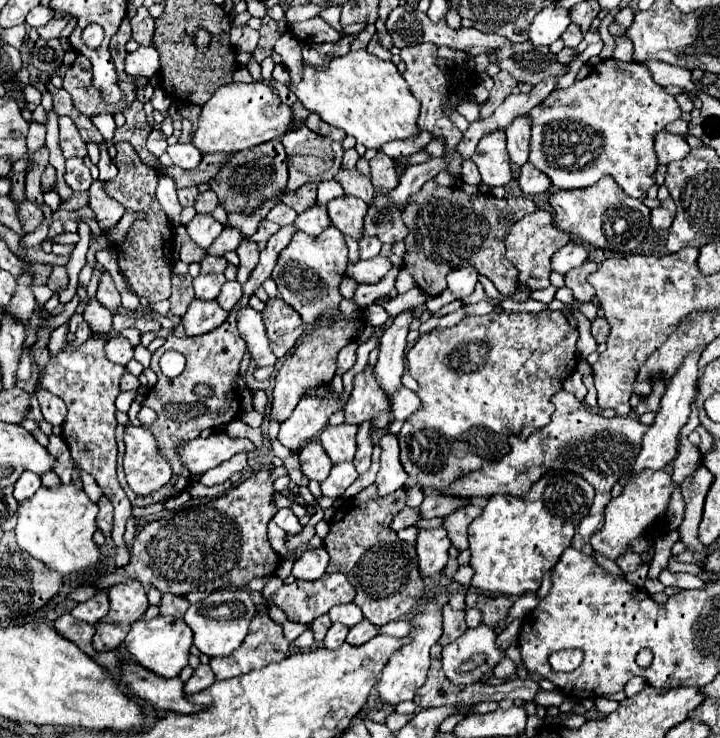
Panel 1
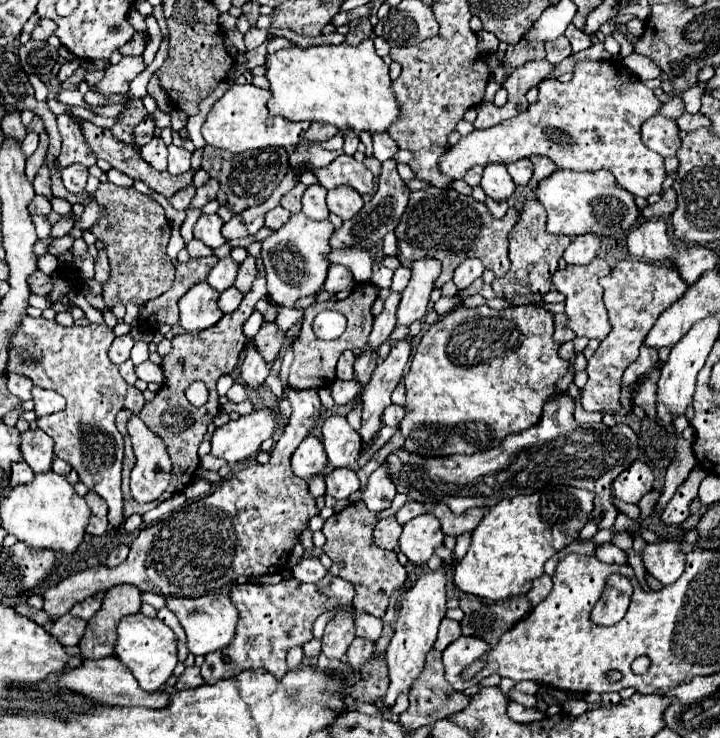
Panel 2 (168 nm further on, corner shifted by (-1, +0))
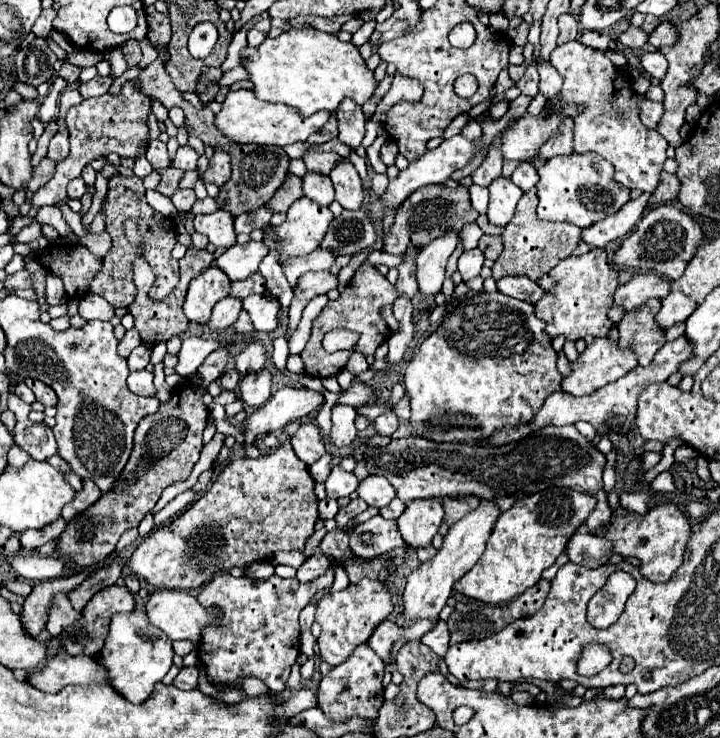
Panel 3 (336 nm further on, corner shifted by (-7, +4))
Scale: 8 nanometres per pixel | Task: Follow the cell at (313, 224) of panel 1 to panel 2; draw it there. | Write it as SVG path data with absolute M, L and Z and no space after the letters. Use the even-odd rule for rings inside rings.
M320 184L310 186L302 196L302 212L310 220L326 220L330 216L326 208L326 188L322 188Z

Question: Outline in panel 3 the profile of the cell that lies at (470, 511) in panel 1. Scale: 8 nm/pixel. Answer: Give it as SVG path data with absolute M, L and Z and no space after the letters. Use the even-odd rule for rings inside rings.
M466 496L466 498L444 498L442 506L444 506L444 522L448 526L452 526L454 522L458 522L466 512L470 512L472 508L476 508L480 500L476 496Z

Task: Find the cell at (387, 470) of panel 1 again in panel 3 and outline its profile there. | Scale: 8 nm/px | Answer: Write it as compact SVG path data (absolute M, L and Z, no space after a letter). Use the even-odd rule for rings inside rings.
M368 476L358 486L356 492L368 506L376 506L376 508L388 506L396 496L396 490L388 480L384 480L384 476Z

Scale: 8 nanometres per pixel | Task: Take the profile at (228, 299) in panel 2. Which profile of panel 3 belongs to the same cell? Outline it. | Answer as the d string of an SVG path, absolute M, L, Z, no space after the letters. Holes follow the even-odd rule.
M226 296L224 300L220 300L220 302L214 306L214 310L212 310L212 320L208 322L208 328L214 330L214 332L224 330L224 328L230 328L230 326L236 322L240 310L242 310L242 302L232 300L230 296Z

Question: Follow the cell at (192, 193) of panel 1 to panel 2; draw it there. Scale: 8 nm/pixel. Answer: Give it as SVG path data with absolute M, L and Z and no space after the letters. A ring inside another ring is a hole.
M188 186L188 188L184 188L184 190L178 190L178 192L170 198L170 204L172 204L176 210L186 210L188 204L190 204L190 200L194 198L194 192L196 192L194 186Z

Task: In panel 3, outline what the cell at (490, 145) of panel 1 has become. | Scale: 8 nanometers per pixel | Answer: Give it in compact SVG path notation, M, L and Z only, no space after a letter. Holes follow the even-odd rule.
M498 178L490 186L490 204L488 204L488 220L494 226L506 226L514 216L516 204L522 198L522 190L512 184L512 180Z

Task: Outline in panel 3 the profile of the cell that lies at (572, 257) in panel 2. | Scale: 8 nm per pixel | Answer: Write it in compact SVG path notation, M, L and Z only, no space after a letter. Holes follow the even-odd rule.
M644 192L640 198L628 200L616 214L606 216L604 220L596 222L594 226L582 230L582 238L592 248L604 248L608 242L626 236L636 226L636 222L642 218L642 212L644 212L646 204L649 204L650 196L650 193Z

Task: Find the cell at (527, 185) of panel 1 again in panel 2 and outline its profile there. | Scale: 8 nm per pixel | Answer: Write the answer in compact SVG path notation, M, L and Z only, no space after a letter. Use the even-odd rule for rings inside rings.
M532 156L530 160L532 160L532 164L534 164L534 174L532 174L532 180L530 180L534 186L536 186L540 180L544 180L544 178L548 178L550 174L556 172L554 162L552 162L552 160L546 160L544 156Z

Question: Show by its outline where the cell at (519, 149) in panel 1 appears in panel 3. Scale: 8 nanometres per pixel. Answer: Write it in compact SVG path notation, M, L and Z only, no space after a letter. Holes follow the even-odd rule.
M530 162L520 164L520 166L514 170L514 174L512 174L512 182L514 182L518 188L522 188L524 192L532 190L532 188L536 186L536 182L538 182L536 166L530 164Z

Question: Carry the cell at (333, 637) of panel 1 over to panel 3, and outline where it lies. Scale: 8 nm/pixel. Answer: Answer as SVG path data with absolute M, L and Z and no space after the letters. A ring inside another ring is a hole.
M362 578L358 584L350 584L342 592L330 592L326 594L316 608L316 622L322 626L322 634L318 638L320 656L330 666L338 666L348 660L348 656L354 652L356 646L366 644L376 626L390 616L394 610L390 590L384 582Z

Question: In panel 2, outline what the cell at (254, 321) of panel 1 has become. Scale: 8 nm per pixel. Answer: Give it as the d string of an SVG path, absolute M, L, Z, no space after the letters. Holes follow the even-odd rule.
M248 338L244 352L246 352L246 358L240 366L240 376L248 384L248 388L260 388L264 380L270 376L270 364L260 356L254 344L254 338Z

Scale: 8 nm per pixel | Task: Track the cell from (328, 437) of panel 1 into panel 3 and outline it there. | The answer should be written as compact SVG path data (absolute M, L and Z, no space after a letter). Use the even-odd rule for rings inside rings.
M334 406L332 408L330 440L336 446L348 446L356 438L354 418L356 418L356 410L352 406Z

